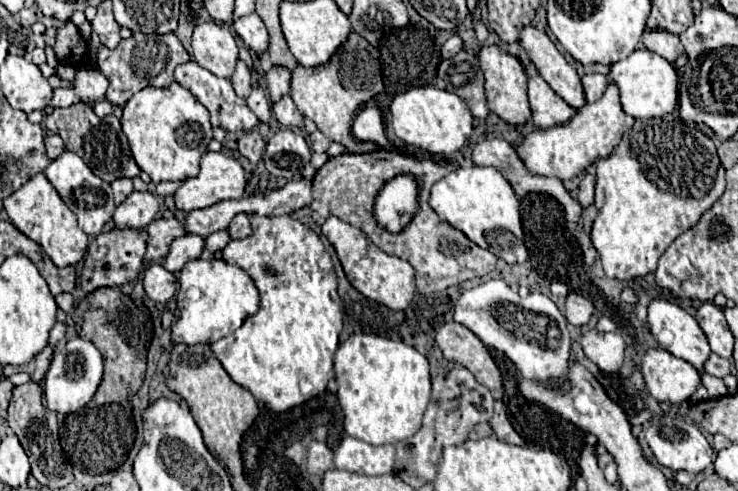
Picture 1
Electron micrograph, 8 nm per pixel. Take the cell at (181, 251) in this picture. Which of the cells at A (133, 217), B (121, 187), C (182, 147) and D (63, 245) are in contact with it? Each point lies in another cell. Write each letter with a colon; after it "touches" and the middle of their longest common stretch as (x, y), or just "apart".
A: apart
B: apart
C: apart
D: apart

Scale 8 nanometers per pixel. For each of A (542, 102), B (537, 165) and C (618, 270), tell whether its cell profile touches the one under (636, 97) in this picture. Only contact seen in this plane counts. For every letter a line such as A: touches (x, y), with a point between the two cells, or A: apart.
A: apart
B: touches (620, 103)
C: touches (648, 119)

